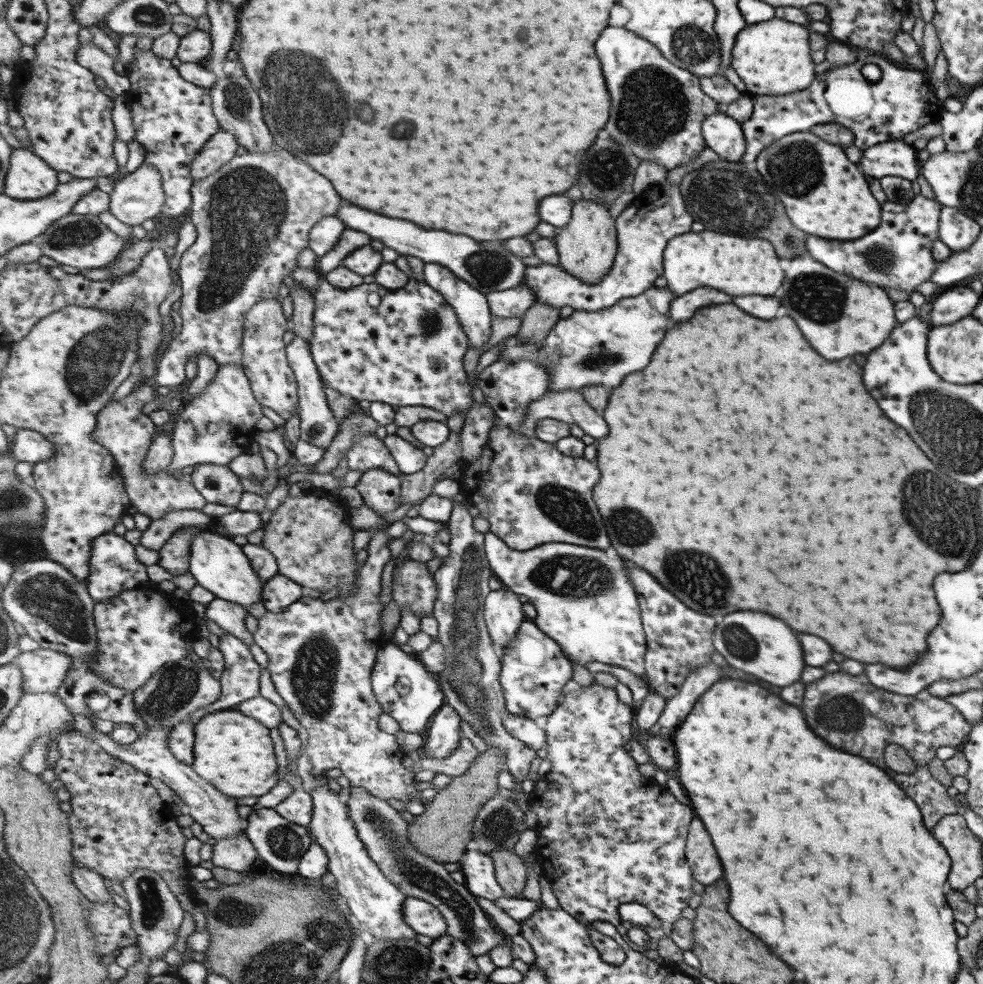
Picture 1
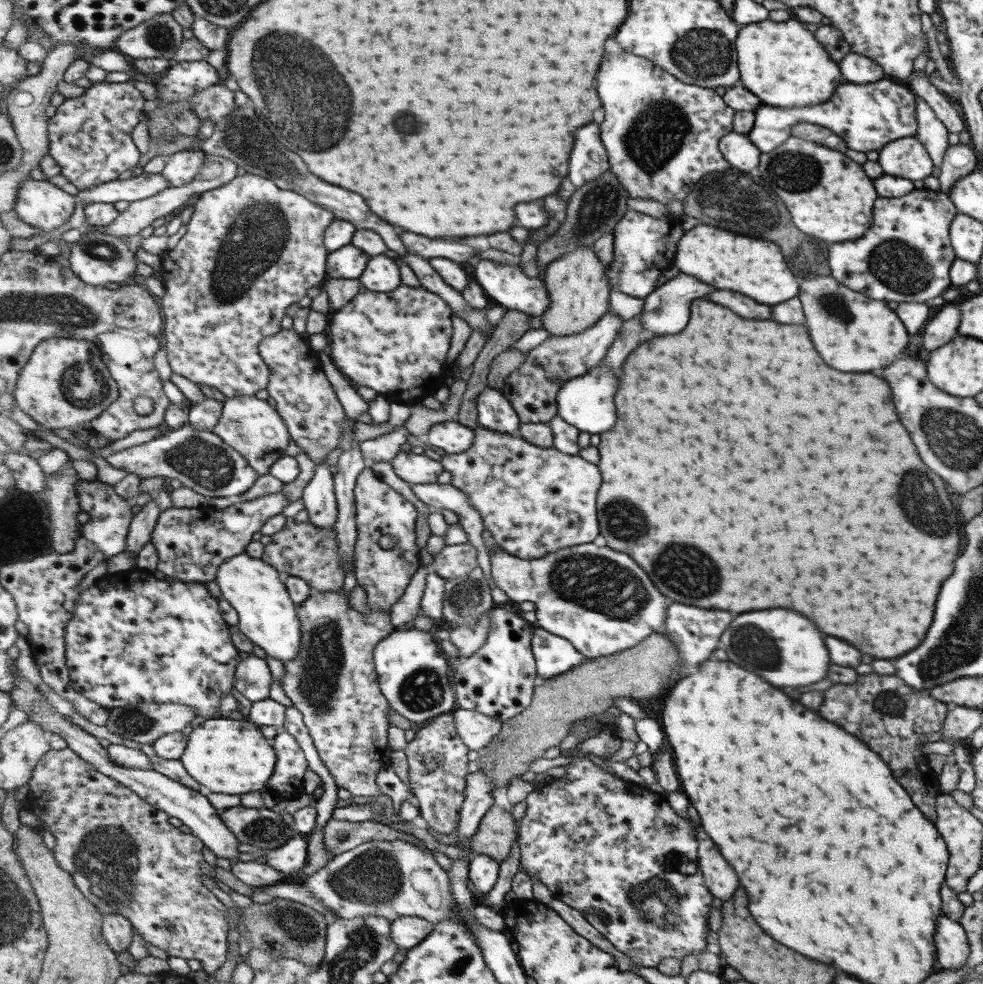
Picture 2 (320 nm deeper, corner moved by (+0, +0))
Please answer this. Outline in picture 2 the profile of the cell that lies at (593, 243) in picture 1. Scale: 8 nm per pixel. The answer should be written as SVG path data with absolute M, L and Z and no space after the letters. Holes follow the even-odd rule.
M579 247L550 263L545 282L551 296L551 306L541 317L542 328L555 336L581 334L595 326L609 313L612 288L608 279L609 265L601 264L597 254L589 247Z

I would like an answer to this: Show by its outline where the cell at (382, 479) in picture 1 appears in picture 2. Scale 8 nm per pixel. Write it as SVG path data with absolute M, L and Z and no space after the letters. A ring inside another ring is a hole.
M371 467L366 468L359 475L354 493L356 494L356 523L358 524L357 584L364 587L368 605L375 610L391 612L393 606L405 594L413 576L422 565L416 531L417 508L413 502L405 500L403 494L399 494L387 482L383 482L371 470ZM385 534L397 538L395 548L383 549L379 546L379 540Z

